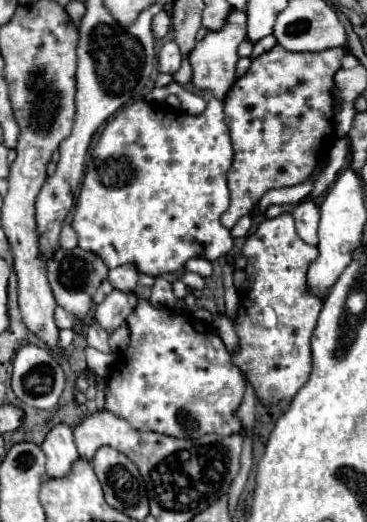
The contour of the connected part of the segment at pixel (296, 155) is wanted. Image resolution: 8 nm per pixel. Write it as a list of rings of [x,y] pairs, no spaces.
[[[275,45],[265,55],[259,55],[249,71],[235,81],[229,95],[225,97],[225,123],[231,133],[233,145],[233,165],[227,173],[227,187],[231,193],[231,205],[223,213],[221,223],[231,229],[237,219],[251,215],[263,193],[277,187],[291,187],[307,181],[315,167],[327,159],[337,135],[333,125],[333,115],[337,107],[335,99],[335,73],[341,69],[341,61],[347,55],[343,47],[333,47],[329,51],[317,53],[293,53],[285,47]]]

